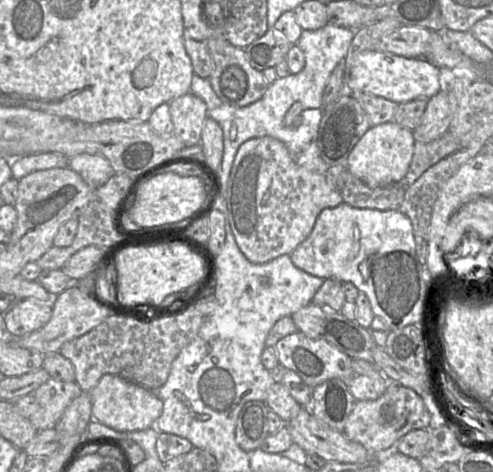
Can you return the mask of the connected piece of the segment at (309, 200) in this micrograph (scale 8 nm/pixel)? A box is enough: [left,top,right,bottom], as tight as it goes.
[227,136,343,264]

